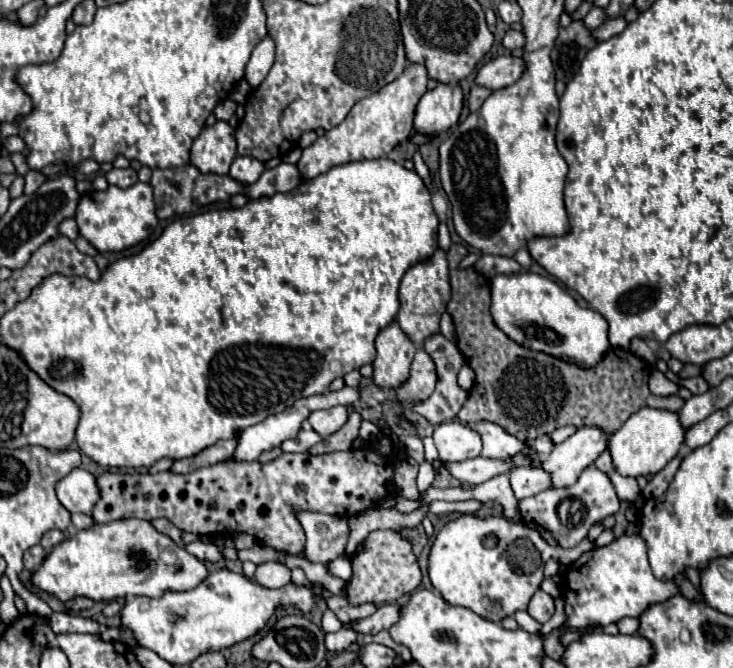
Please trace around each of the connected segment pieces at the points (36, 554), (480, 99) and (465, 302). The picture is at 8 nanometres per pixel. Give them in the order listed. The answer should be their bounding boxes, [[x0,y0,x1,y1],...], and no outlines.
[[24,545,46,571],[468,85,492,111],[448,245,684,439]]

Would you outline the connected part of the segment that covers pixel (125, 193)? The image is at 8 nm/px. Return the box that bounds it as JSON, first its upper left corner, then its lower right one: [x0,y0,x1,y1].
[76,183,158,251]

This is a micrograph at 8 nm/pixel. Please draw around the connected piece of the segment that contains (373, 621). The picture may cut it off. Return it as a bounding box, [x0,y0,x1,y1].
[350,605,400,635]

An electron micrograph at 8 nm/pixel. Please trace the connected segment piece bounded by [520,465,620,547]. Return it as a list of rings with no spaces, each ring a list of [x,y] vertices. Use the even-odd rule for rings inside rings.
[[[594,465],[586,467],[580,479],[572,487],[548,489],[520,501],[520,513],[524,523],[534,527],[544,539],[548,539],[550,543],[558,543],[560,547],[578,545],[594,523],[600,523],[604,517],[614,515],[618,507],[620,507],[620,499],[614,491],[612,481],[608,479],[606,473],[602,473]]]

